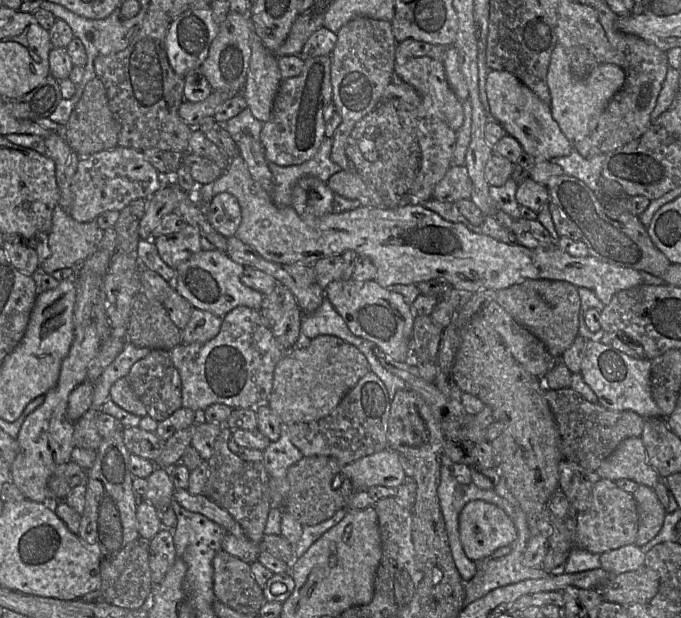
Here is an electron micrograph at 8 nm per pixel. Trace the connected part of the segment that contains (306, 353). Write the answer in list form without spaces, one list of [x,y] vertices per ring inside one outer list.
[[[327,334],[313,339],[301,335],[296,347],[287,350],[275,366],[267,404],[285,426],[316,421],[330,414],[370,371],[366,356],[345,340]]]

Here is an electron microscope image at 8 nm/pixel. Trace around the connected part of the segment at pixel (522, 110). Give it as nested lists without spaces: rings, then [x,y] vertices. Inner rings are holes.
[[[490,70],[486,77],[486,95],[490,116],[503,126],[507,135],[521,144],[525,154],[536,161],[551,161],[557,157],[568,156],[574,150],[572,142],[553,118],[550,105],[544,103],[512,73]]]

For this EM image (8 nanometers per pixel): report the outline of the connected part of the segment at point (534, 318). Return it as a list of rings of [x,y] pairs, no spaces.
[[[527,280],[497,291],[496,302],[520,325],[538,337],[549,353],[560,359],[579,335],[581,300],[578,288],[567,281]]]

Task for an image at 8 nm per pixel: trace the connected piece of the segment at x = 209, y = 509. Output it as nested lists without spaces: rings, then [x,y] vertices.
[[[176,488],[174,492],[174,501],[187,510],[204,515],[221,525],[228,533],[236,537],[246,536],[242,526],[228,511],[221,508],[213,500],[204,495],[193,495],[186,489]]]

